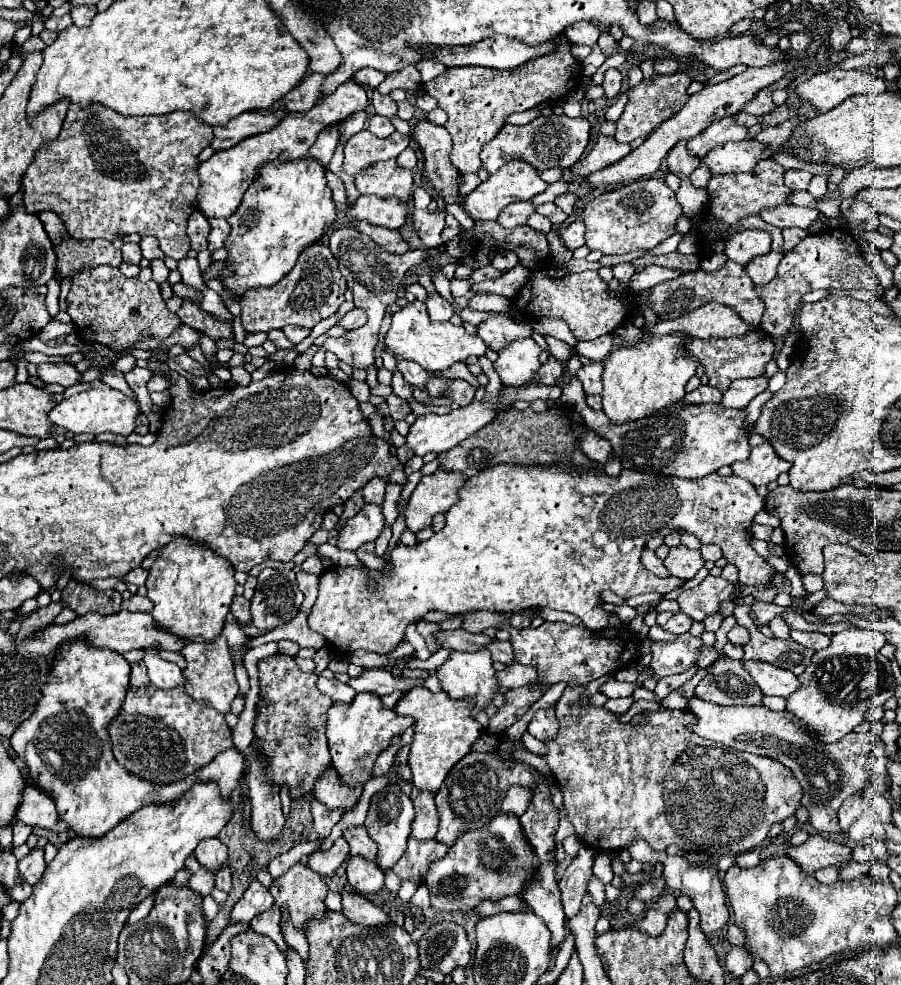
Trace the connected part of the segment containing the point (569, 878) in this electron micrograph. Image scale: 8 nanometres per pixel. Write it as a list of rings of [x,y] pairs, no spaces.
[[[582,845],[572,865],[564,871],[560,879],[560,891],[562,891],[562,905],[566,919],[572,919],[578,913],[580,901],[588,891],[588,881],[592,877],[592,861],[594,861],[594,849]]]

